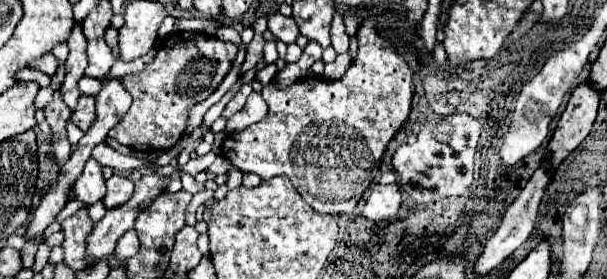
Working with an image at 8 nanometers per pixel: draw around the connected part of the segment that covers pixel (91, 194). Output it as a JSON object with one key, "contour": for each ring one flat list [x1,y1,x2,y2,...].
{"contour":[[90,159,86,163,74,189,76,189,76,199,84,201,88,205,94,205,96,201,100,201,104,197,106,183,102,179,102,165,96,159]]}

